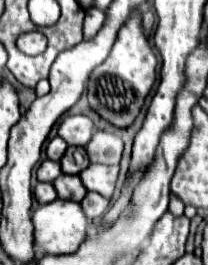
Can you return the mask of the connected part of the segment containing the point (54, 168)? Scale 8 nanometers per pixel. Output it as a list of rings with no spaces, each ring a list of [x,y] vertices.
[[[44,160],[38,168],[38,180],[40,182],[54,182],[60,174],[62,174],[60,162],[54,162],[54,160]]]

